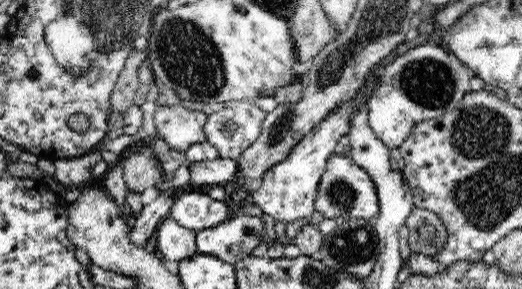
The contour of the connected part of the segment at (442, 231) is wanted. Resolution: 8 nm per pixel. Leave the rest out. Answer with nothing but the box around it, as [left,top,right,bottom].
[406,207,447,256]

